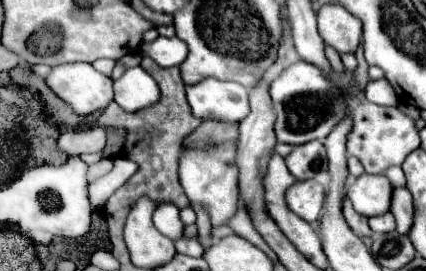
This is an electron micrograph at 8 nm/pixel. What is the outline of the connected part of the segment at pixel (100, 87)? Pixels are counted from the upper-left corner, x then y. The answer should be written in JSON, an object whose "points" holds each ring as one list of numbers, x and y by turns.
{"points":[[63,63,45,77,47,87,77,115,91,115,113,101,111,79,89,63]]}

